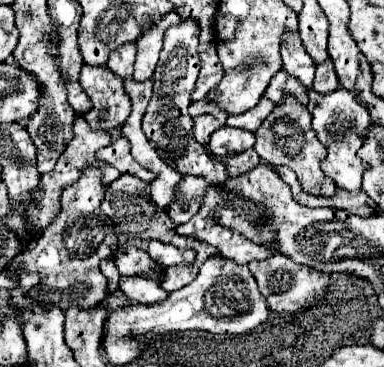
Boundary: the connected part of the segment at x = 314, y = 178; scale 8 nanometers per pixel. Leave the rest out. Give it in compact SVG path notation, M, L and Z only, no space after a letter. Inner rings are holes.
M286 96L284 104L276 104L276 108L270 112L270 116L262 122L262 128L258 128L254 150L266 164L272 164L272 166L286 164L288 168L292 168L306 194L330 198L330 196L334 196L334 192L338 192L338 188L336 188L334 180L330 180L320 170L320 162L326 158L326 148L318 142L316 132L310 128L310 120L312 120L312 116L306 110L306 106L298 104L292 96Z

